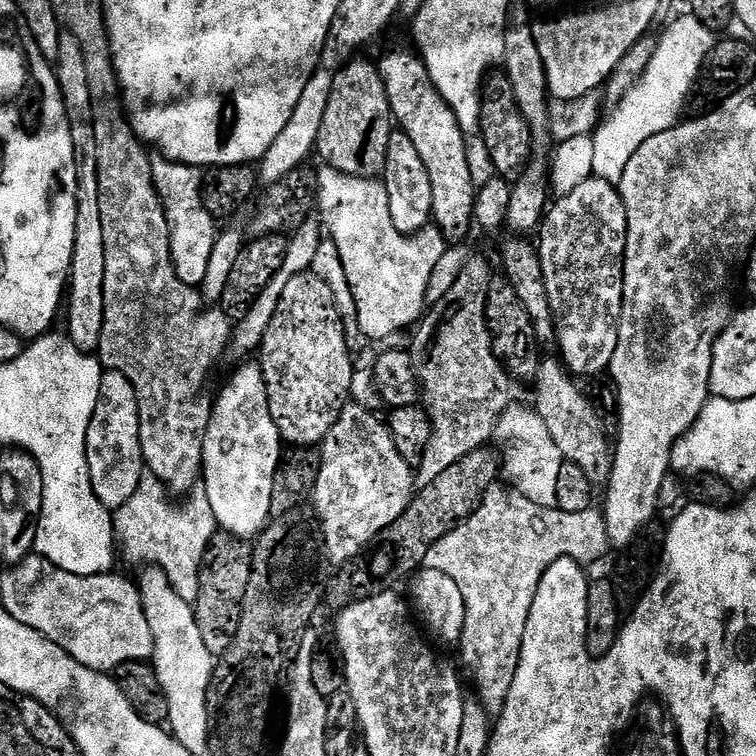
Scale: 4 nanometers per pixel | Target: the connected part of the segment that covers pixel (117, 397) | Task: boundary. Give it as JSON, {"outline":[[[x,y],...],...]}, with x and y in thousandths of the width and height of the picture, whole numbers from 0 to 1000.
{"outline":[[[143,489],[132,500],[135,503],[132,538],[128,552],[122,556],[122,561],[116,566],[114,579],[119,630],[123,632],[124,653],[134,661],[135,668],[144,675],[159,675],[163,665],[176,657],[179,648],[183,647],[184,635],[193,628],[188,585],[185,583],[185,522],[180,520],[175,500],[164,492]]]}

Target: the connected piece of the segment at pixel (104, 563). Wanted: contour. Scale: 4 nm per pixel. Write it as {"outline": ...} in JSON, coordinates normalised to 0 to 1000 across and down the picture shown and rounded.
{"outline":[[[63,672],[63,677],[56,675],[46,734],[61,737],[66,743],[71,743],[71,749],[93,759],[136,762],[147,758],[148,745],[153,741],[153,728],[156,729],[149,684],[147,676],[132,677],[132,672],[127,672],[127,683],[69,683],[69,672]]]}

